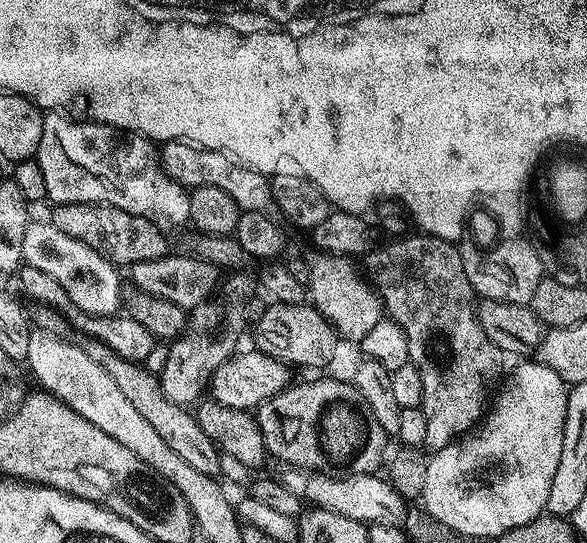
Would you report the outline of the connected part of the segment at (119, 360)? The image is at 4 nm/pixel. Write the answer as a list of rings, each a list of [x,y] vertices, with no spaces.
[[[88,340],[85,348],[89,356],[95,359],[117,383],[118,389],[125,394],[125,399],[129,399],[129,403],[133,403],[133,407],[137,407],[137,412],[157,431],[157,435],[161,435],[161,439],[165,439],[166,445],[172,451],[177,451],[177,455],[181,455],[181,459],[185,459],[185,463],[189,463],[189,467],[197,467],[197,471],[210,477],[218,474],[221,450],[211,442],[209,435],[205,435],[205,431],[201,431],[199,418],[194,412],[171,402],[166,397],[160,378],[156,374],[144,368],[140,362],[130,361],[113,352],[103,341]]]

